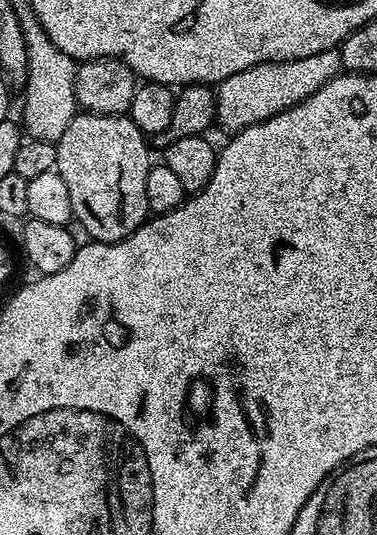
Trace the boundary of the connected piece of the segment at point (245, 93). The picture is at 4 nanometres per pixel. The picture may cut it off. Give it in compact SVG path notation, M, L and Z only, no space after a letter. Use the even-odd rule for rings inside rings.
M337 49L311 53L311 57L303 57L286 63L260 63L251 69L243 69L243 73L235 73L216 84L215 118L229 130L229 133L242 131L299 105L307 97L323 89L327 81L342 74L342 71L341 52Z

